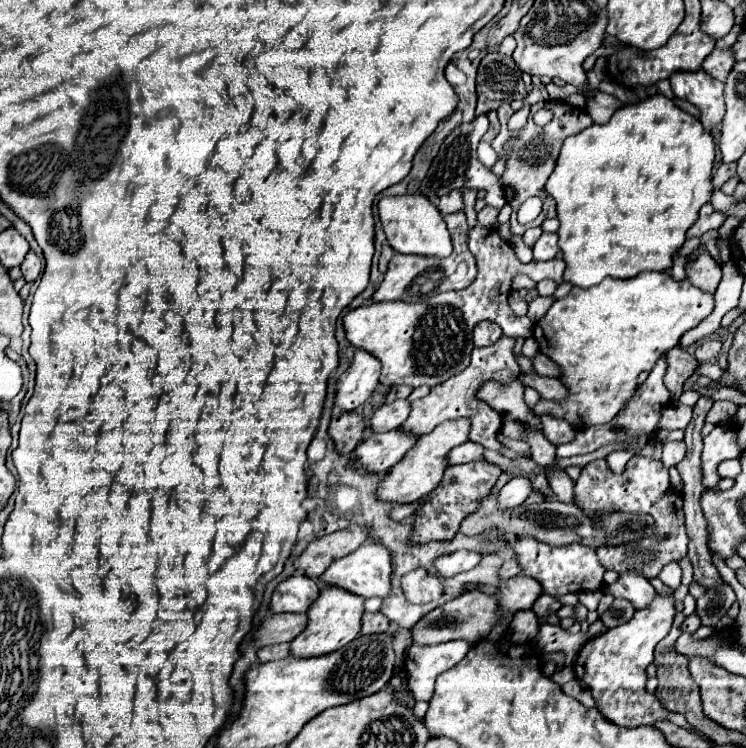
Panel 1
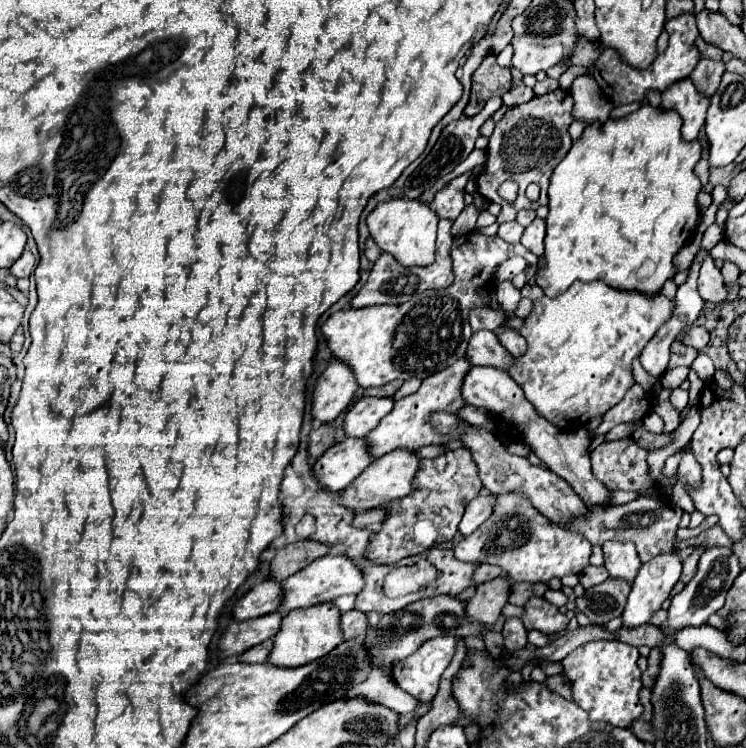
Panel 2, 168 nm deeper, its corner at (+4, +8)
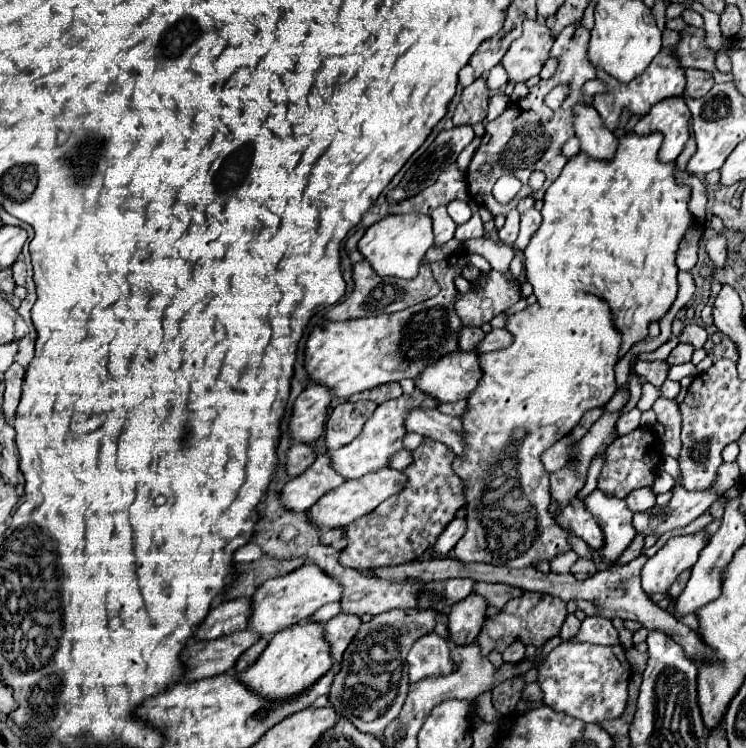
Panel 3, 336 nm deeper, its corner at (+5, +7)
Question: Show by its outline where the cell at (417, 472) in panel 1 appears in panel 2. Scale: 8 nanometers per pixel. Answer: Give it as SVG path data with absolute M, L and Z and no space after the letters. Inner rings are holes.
M408 450L390 452L388 456L382 456L380 460L376 460L376 464L372 462L352 484L348 484L340 492L340 504L344 508L358 512L358 510L380 508L380 506L388 504L390 500L404 498L412 490L412 478L418 472L418 468L420 468L420 460L414 452L408 452Z

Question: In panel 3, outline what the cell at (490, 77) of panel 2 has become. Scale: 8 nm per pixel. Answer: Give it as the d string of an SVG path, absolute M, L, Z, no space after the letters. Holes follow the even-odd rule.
M485 77L475 79L469 87L463 89L461 103L455 109L453 123L455 125L467 125L467 123L479 123L487 117L487 99L491 91L487 89Z

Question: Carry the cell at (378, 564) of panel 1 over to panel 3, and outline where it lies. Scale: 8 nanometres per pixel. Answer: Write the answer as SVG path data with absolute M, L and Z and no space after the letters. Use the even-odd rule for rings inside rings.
M305 563L299 569L265 581L253 595L253 613L251 613L251 623L249 627L261 633L263 637L269 637L271 633L277 633L293 623L309 619L319 607L331 601L339 601L343 593L343 585L335 583L335 577L327 575L325 571L317 569L315 563Z

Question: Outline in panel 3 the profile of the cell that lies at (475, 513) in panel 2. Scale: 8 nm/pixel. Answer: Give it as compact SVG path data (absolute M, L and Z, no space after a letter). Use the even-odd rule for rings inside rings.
M465 517L453 519L453 521L447 525L447 529L439 535L439 539L437 539L437 543L433 545L433 549L435 549L437 553L441 553L441 555L447 555L447 553L453 549L453 545L463 537L465 531L467 531L467 521L465 521Z

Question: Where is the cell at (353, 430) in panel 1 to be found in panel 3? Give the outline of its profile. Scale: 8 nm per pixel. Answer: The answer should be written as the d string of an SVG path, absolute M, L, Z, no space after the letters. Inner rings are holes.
M295 443L295 445L287 451L287 471L289 471L289 477L301 475L313 461L315 461L315 451L313 451L313 447L311 447L311 445Z

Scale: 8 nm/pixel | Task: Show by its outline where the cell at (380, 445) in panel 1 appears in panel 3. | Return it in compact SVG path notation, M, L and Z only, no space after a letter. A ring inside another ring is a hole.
M323 453L303 475L287 481L281 491L281 501L287 509L307 511L313 503L317 503L317 499L339 487L343 481L345 479L339 477L339 473L335 473L331 467L329 453Z

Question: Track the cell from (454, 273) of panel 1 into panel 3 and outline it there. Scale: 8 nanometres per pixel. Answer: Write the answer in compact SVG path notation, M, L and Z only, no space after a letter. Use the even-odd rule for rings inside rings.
M361 261L353 269L353 279L355 279L355 289L351 297L347 297L343 303L331 307L327 311L327 319L333 321L343 321L343 319L355 319L355 317L367 317L367 315L381 315L381 313L395 313L401 309L407 309L415 303L421 303L429 297L435 297L439 293L439 283L435 281L431 273L431 265L425 263L421 265L421 271L415 279L399 279L399 277L379 277L369 261Z

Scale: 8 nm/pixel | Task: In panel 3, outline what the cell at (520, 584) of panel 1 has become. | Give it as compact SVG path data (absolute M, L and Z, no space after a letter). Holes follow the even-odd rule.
M477 593L465 597L449 611L449 639L455 645L465 645L477 639L483 621L487 619L487 603Z

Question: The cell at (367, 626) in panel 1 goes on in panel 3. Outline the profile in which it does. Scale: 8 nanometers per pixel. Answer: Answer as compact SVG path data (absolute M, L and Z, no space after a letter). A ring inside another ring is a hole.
M339 613L337 617L327 621L325 637L331 643L331 657L335 663L341 661L345 649L349 647L351 639L355 637L359 625L361 625L361 619L357 615L345 615L345 613Z

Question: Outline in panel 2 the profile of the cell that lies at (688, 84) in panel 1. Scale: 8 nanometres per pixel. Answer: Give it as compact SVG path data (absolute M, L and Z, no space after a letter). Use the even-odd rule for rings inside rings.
M680 80L680 84L672 84L662 94L662 102L658 108L662 110L674 110L682 118L682 138L684 140L696 140L700 128L704 126L704 116L710 100L696 94L696 88L692 80Z

